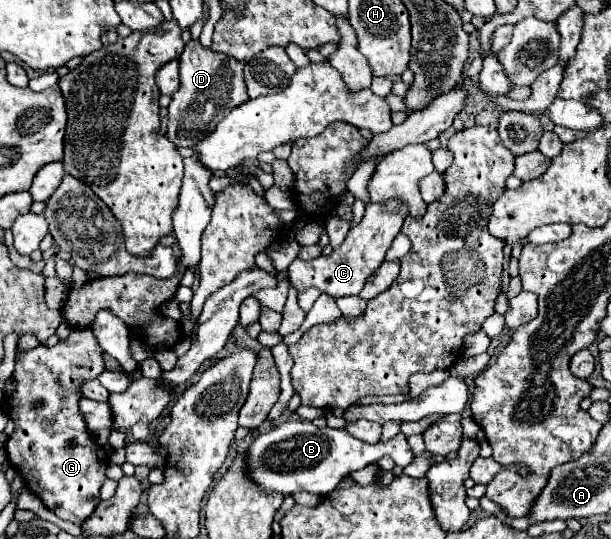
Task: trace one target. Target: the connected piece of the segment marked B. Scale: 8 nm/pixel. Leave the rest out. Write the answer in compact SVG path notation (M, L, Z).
M292 419L252 441L252 445L246 449L246 473L248 479L264 495L294 495L300 491L308 491L324 497L332 493L344 477L370 463L376 463L382 455L390 455L400 467L406 467L414 461L414 453L406 443L406 437L400 433L388 443L368 445L360 439L354 439L344 429L318 429L310 421Z

